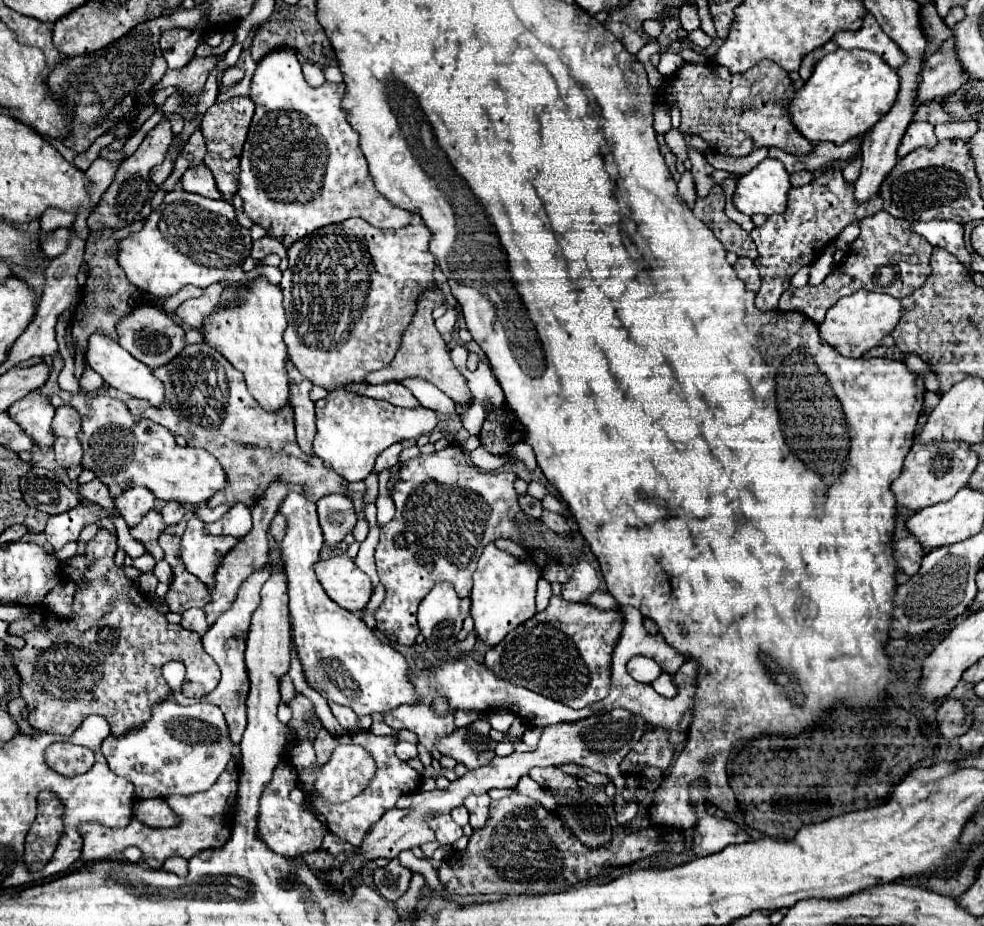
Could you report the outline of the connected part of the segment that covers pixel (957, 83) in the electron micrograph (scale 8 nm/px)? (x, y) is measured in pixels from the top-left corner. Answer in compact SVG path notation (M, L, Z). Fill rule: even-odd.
M953 39L943 41L939 53L925 59L921 75L919 75L919 87L917 87L917 99L915 107L927 105L933 101L945 99L945 95L951 95L967 81L965 71L961 71L955 55L955 43Z

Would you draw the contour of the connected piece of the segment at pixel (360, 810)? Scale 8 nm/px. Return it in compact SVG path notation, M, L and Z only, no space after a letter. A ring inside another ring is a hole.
M321 729L317 733L317 739L315 739L315 751L317 751L317 763L325 763L331 753L335 751L337 745L342 744L357 744L361 745L373 759L375 759L375 765L377 765L377 771L373 775L373 779L369 782L366 789L363 789L363 793L359 793L347 803L341 803L341 805L329 805L329 803L323 803L323 799L319 799L315 795L315 789L313 789L313 777L309 773L305 772L299 777L299 787L310 796L313 807L317 807L317 811L320 814L325 815L327 820L327 827L331 833L335 833L337 837L341 837L343 841L359 847L365 839L365 835L369 833L369 829L383 817L383 813L387 809L393 809L397 799L401 795L407 795L407 793L413 793L417 787L419 787L419 781L421 781L421 775L417 771L413 771L405 761L401 761L397 755L395 755L395 743L397 739L393 737L377 737L373 735L371 731L363 731L363 733L347 733L341 737L333 737L329 735L325 729ZM337 739L339 743L337 743ZM355 809L355 813L353 813Z

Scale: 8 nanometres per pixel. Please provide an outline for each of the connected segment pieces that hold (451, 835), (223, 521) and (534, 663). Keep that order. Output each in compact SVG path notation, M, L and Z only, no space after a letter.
M449 813L429 819L429 825L435 829L435 835L437 835L437 841L439 843L453 845L459 837L463 837L463 829L451 819Z
M237 503L219 521L207 523L205 529L211 535L231 535L235 539L241 539L251 531L251 509L243 503Z
M553 595L545 611L535 613L531 619L527 619L527 623L521 623L499 645L485 653L485 665L493 669L499 679L517 683L529 691L537 691L539 695L569 705L571 709L583 709L609 693L611 653L621 635L621 623L621 611L601 611L589 603L573 603L561 595Z

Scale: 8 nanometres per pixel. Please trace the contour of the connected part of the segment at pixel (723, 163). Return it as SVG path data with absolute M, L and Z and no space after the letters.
M755 149L753 153L745 155L745 157L729 157L729 155L721 155L717 151L707 151L705 153L707 161L715 167L715 169L723 169L723 171L731 171L737 175L745 175L749 173L757 163L761 163L767 157L767 149Z

